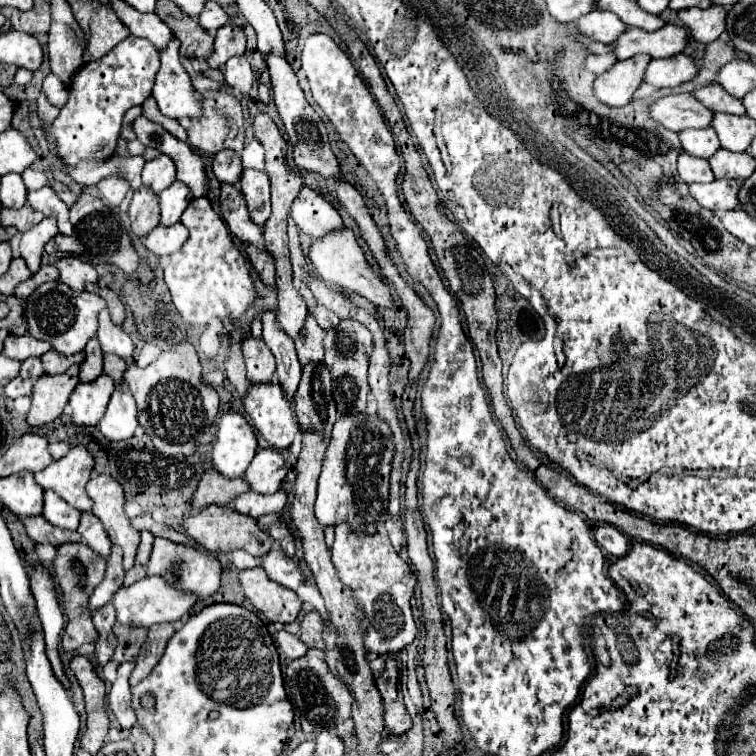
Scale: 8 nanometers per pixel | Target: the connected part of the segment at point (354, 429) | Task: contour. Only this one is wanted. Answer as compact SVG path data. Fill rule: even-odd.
M341 416L335 422L329 448L325 452L319 476L315 518L327 526L349 524L355 532L375 534L377 526L387 520L389 472L393 458L393 440L389 426L377 416Z

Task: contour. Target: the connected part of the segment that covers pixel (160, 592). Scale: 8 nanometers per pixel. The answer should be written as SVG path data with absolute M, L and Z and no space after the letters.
M151 576L143 578L127 588L119 588L113 596L113 606L117 612L117 622L123 626L133 626L133 628L149 628L153 624L163 624L163 622L177 622L185 620L195 604L195 596L189 592L181 592L169 584L165 584L163 578Z

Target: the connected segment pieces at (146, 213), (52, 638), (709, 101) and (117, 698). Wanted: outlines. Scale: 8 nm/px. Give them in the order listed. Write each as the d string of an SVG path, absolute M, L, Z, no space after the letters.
M141 186L139 190L135 190L129 204L129 220L131 230L137 238L145 238L147 232L151 232L159 224L159 200L149 188Z
M39 566L29 570L29 578L31 578L31 592L33 592L33 598L35 598L37 614L39 614L41 626L43 626L43 636L45 636L45 644L47 644L47 658L51 662L55 676L61 680L61 684L65 684L65 688L69 688L69 682L63 674L63 664L61 664L61 658L59 658L59 652L57 652L61 630L63 630L63 612L57 604L53 580Z
M709 84L709 86L703 86L701 90L693 90L691 96L695 96L711 112L725 112L725 114L735 114L735 116L745 114L741 100L729 96L719 84Z
M125 662L117 668L117 680L111 684L107 702L111 712L115 714L121 728L129 730L135 724L135 712L131 708L131 694L129 694L129 674L135 668L135 662Z

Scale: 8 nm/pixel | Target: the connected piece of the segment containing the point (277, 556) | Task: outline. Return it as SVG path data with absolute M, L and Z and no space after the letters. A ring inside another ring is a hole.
M271 548L271 552L267 552L267 556L259 558L259 566L267 572L267 576L285 586L285 588L291 588L295 590L299 584L301 584L301 570L299 566L287 558L281 548Z

